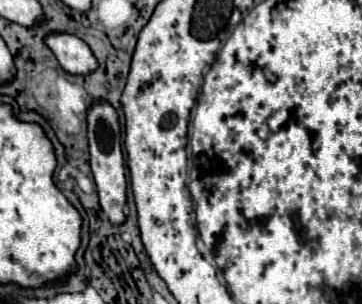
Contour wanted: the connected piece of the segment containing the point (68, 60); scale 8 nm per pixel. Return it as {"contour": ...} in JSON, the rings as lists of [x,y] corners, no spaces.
{"contour":[[[51,32],[45,36],[45,44],[69,74],[89,74],[97,68],[97,60],[91,48],[75,34]]]}

